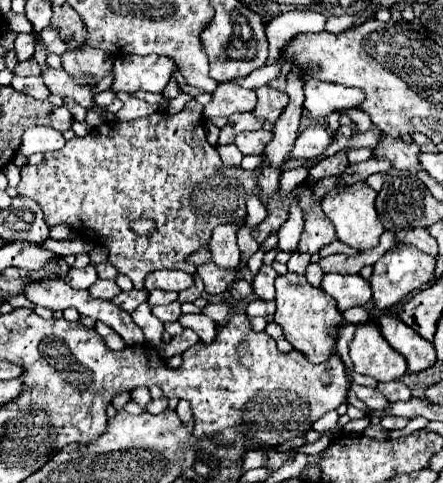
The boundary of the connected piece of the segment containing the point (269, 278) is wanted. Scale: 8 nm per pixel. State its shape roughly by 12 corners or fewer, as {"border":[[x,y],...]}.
{"border":[[263,265],[253,279],[261,299],[275,299],[273,281],[277,273]]}

